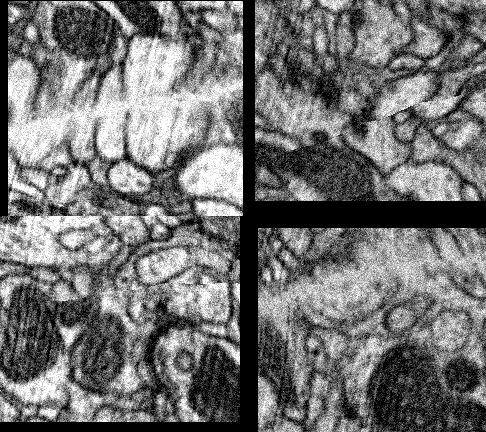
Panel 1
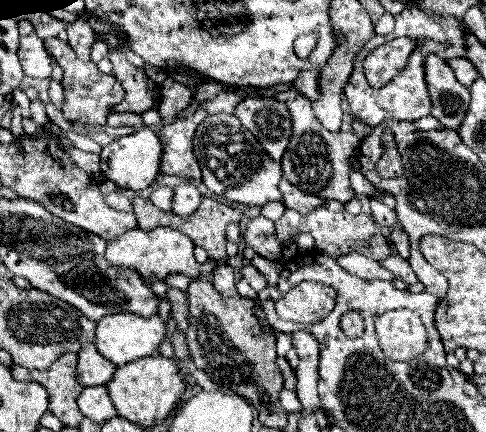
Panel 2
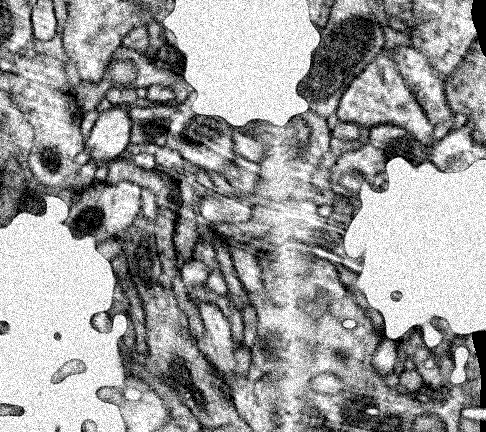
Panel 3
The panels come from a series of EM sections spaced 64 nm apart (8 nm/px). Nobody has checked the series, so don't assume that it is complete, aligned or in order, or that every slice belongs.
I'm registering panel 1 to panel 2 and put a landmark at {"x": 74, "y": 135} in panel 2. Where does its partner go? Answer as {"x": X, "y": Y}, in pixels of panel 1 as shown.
{"x": 351, "y": 72}

